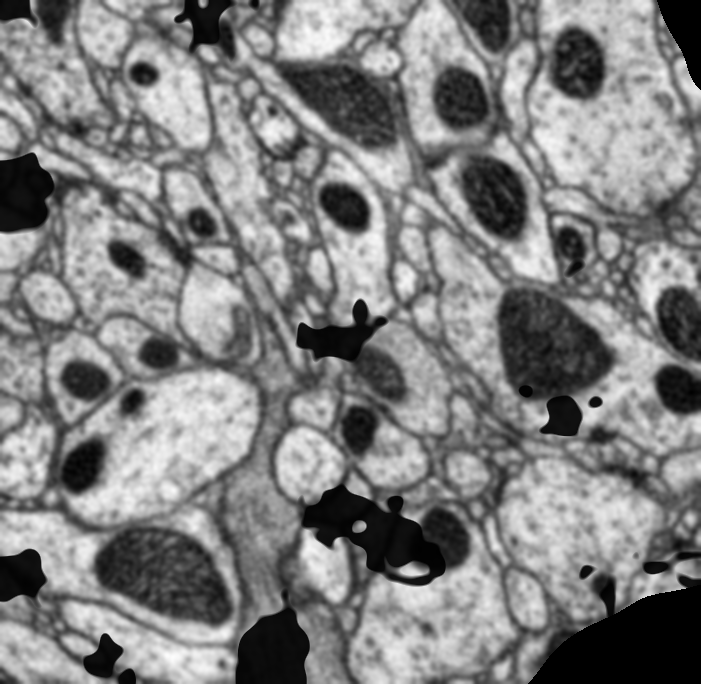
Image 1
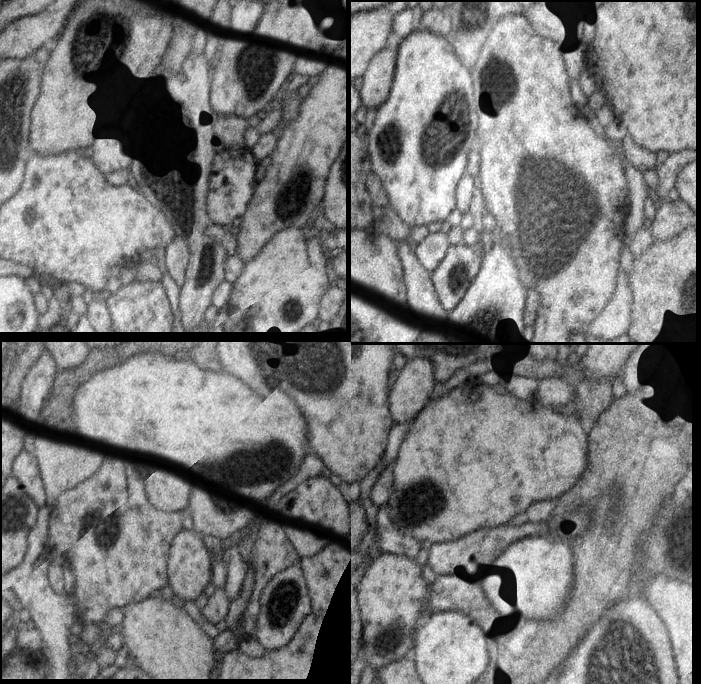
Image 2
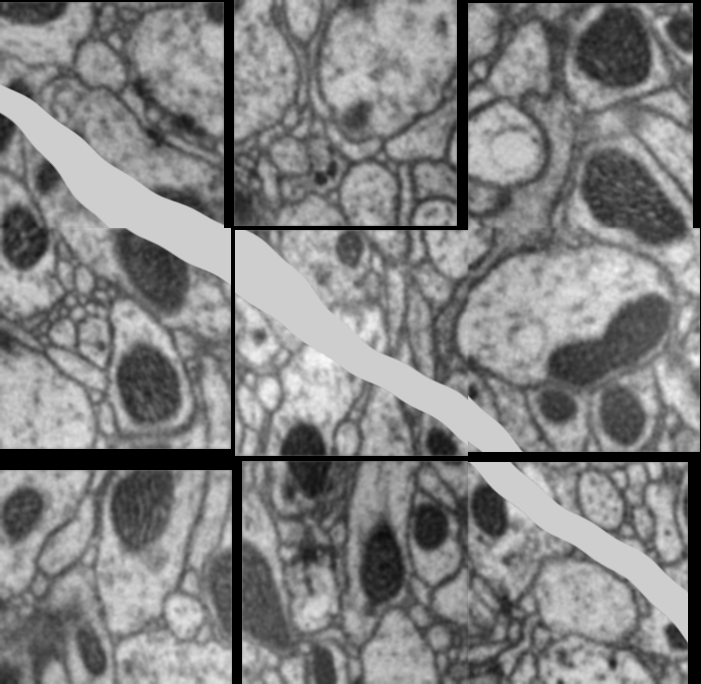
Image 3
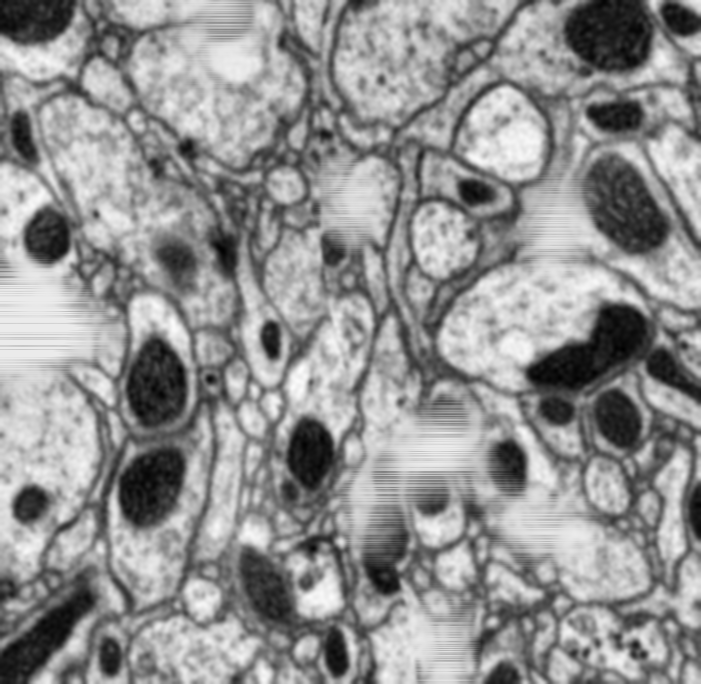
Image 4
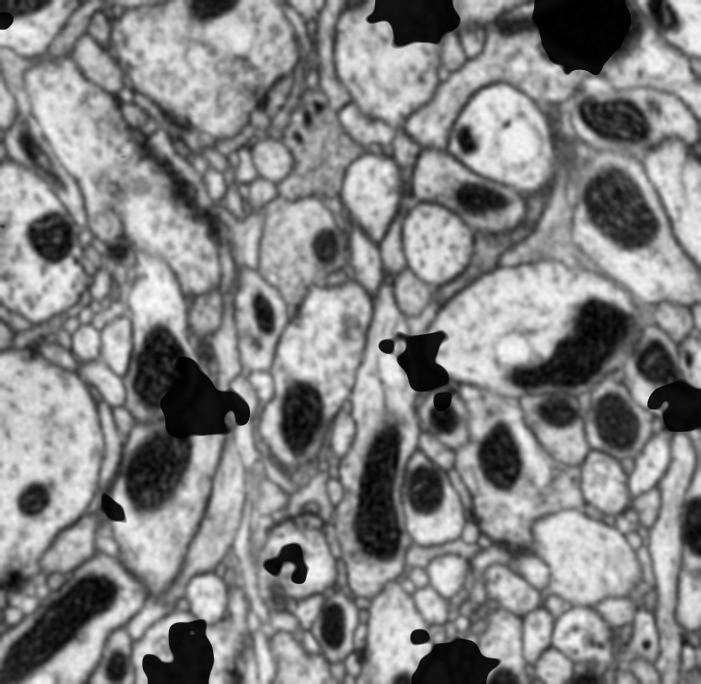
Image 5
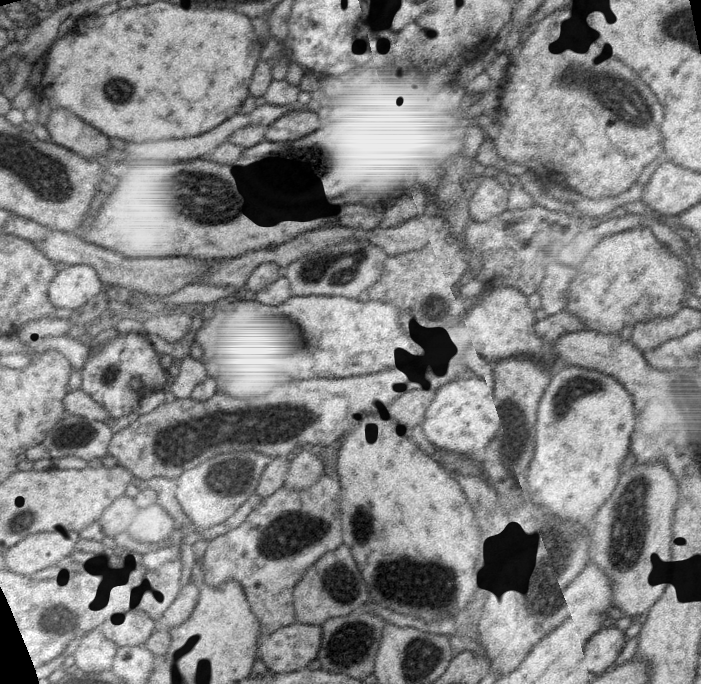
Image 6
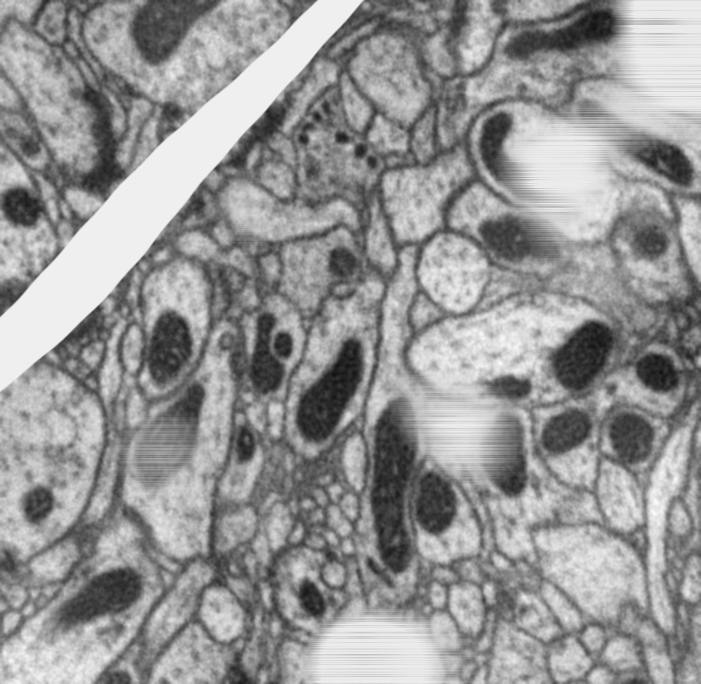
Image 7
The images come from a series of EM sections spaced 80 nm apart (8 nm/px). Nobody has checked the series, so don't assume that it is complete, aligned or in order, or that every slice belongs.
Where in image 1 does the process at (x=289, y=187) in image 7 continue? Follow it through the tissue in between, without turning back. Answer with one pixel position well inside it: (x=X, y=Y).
(x=469, y=476)

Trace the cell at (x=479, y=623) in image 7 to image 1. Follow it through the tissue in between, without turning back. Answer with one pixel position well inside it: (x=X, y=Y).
(x=140, y=177)

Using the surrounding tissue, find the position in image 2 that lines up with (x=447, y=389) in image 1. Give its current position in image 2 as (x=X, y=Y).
(x=653, y=258)

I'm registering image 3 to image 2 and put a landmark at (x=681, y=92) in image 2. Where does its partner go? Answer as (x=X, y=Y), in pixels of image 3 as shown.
(x=241, y=85)

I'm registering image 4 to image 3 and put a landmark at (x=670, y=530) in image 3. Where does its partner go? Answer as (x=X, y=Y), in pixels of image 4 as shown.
(x=674, y=520)

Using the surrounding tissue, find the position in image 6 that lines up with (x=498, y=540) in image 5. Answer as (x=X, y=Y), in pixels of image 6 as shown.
(x=201, y=564)

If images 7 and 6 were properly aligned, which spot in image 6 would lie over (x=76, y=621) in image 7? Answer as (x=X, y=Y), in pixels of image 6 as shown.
(x=13, y=164)

